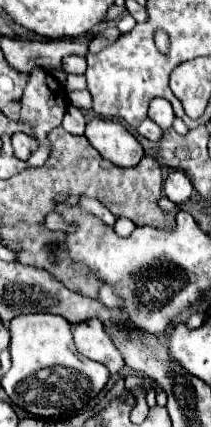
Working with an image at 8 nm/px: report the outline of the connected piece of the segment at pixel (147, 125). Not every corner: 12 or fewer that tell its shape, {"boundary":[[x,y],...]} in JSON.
{"boundary":[[143,120],[137,132],[157,142],[163,132],[153,120]]}

